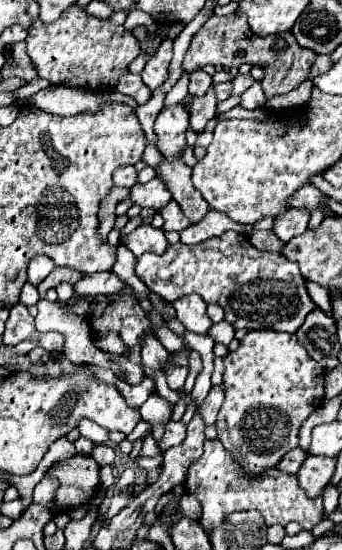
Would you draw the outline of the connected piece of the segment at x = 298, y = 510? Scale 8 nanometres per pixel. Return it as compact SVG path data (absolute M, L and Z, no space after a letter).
M217 439L205 441L203 455L189 467L187 489L197 497L203 507L201 527L205 531L213 529L215 525L221 525L223 517L231 511L259 509L267 525L287 525L289 521L297 521L307 531L321 521L323 513L323 499L317 497L315 501L311 501L299 487L295 475L271 469L267 477L259 477L259 481L249 481L247 477L243 477L243 473L239 473L239 463L233 461L233 457L223 449L221 441Z

